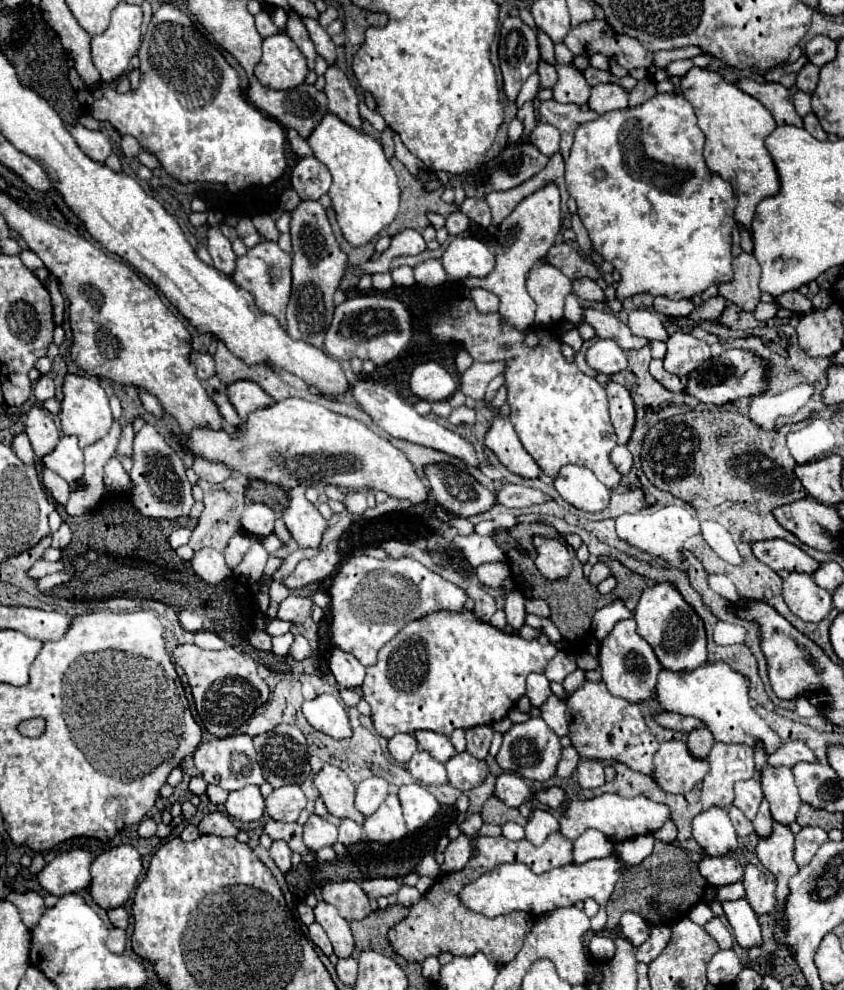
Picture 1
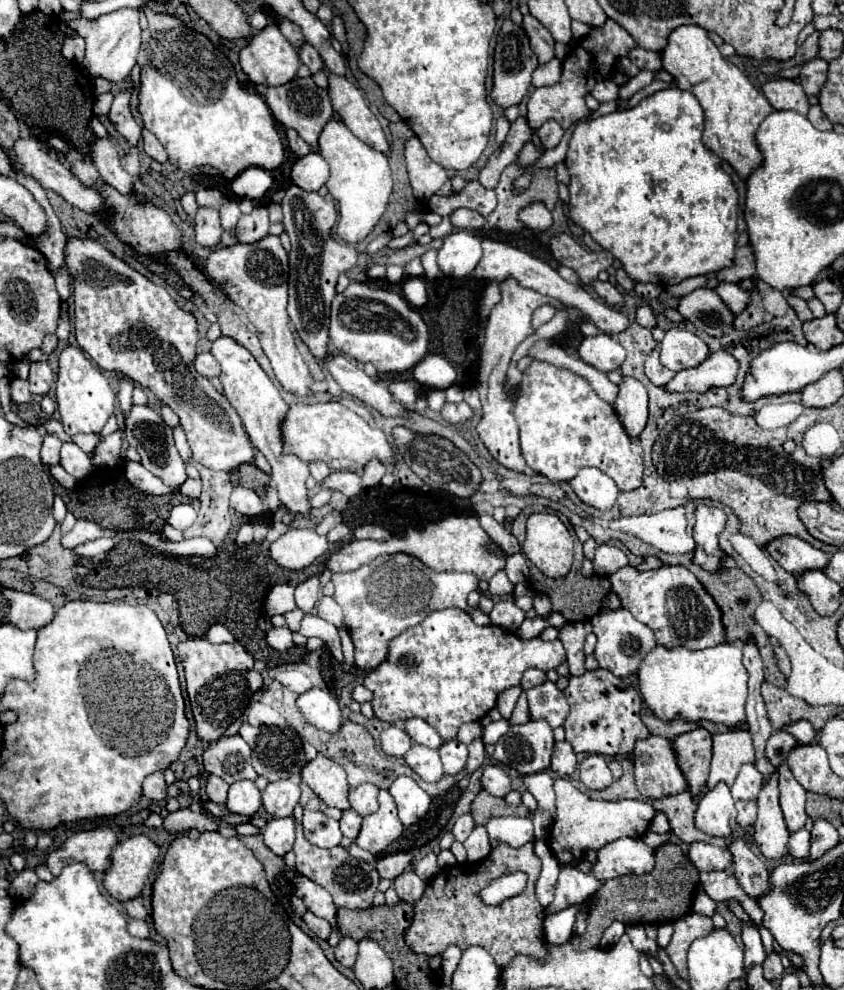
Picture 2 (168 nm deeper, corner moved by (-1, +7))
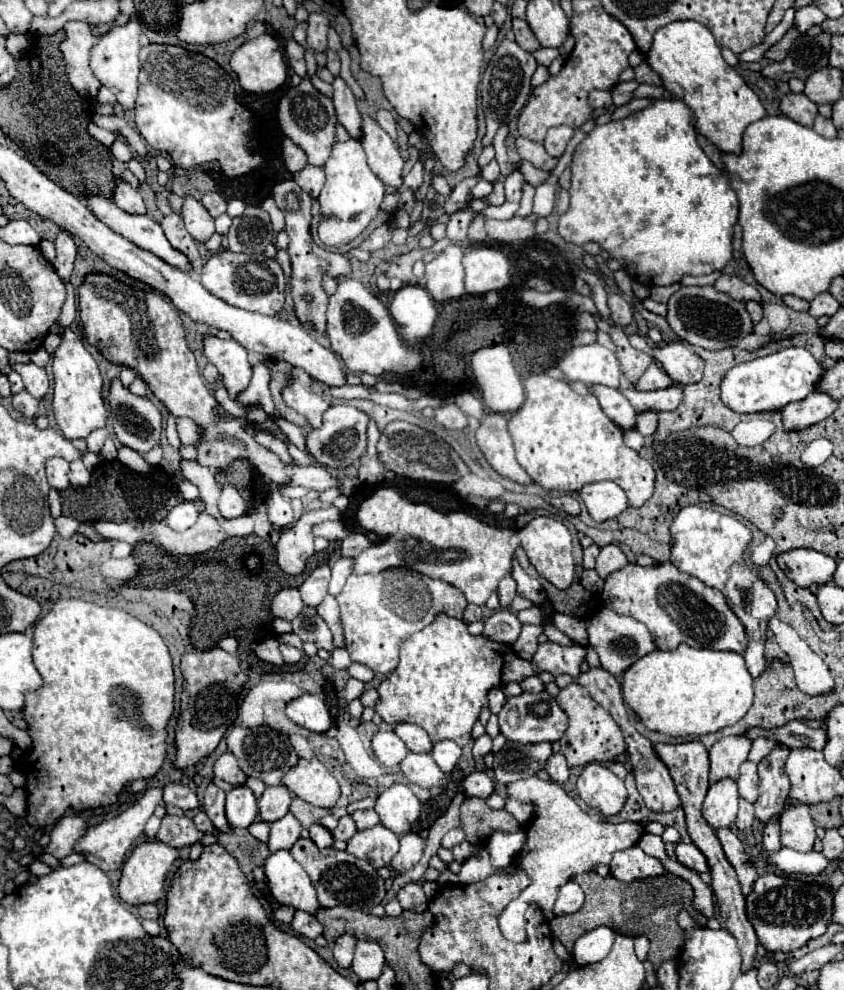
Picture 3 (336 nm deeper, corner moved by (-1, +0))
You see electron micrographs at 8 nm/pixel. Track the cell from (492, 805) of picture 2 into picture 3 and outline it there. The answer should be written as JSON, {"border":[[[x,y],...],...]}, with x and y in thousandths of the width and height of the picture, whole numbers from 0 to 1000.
{"border":[[[557,805],[545,815],[545,829],[552,841],[552,847],[559,854],[573,852],[585,839],[609,841],[616,839],[616,831],[597,817],[581,817],[573,807]]]}

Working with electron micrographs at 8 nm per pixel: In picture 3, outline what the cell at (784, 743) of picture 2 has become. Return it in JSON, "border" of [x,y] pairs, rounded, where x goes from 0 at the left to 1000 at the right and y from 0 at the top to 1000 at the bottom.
{"border":[[[898,744],[891,748],[891,755],[889,755],[889,763],[886,763],[886,769],[891,771],[900,771],[922,751],[910,746],[910,744]]]}

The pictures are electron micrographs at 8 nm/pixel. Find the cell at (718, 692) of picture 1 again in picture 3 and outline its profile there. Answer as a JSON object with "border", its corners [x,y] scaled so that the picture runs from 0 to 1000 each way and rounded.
{"border":[[[806,649],[799,658],[777,656],[744,674],[737,704],[768,736],[796,744],[832,744],[877,728],[891,712],[893,696],[877,660],[820,656]]]}

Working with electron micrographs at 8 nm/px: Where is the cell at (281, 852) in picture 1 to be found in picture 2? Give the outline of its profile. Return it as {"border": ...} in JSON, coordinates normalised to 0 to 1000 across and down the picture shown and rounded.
{"border":[[[322,826],[315,836],[310,836],[313,853],[327,863],[336,865],[348,853],[348,828],[346,826]]]}

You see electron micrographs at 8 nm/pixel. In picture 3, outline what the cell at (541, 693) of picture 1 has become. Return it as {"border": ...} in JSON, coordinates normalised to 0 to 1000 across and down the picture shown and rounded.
{"border":[[[630,682],[630,684],[621,686],[621,688],[616,688],[616,694],[618,694],[618,698],[630,698],[630,700],[645,698],[645,690],[642,690],[635,682]]]}

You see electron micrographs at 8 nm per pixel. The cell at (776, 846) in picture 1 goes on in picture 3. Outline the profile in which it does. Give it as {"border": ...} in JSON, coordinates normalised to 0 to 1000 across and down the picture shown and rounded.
{"border":[[[919,753],[919,757],[912,759],[898,771],[900,805],[893,811],[893,815],[896,815],[896,827],[903,831],[910,831],[910,827],[915,823],[924,821],[934,807],[936,789],[929,779],[929,769],[931,769],[934,761],[936,761],[936,757],[931,753]]]}

